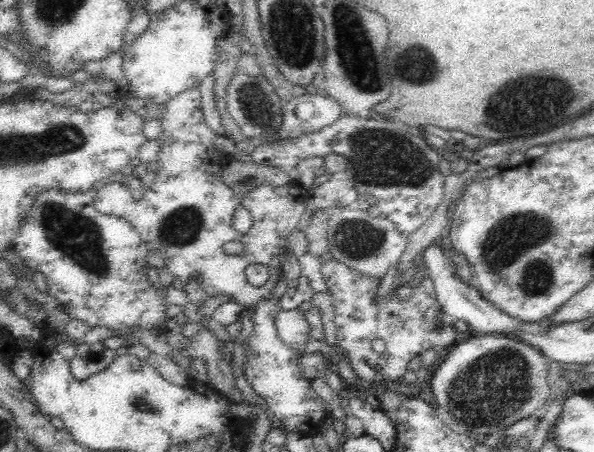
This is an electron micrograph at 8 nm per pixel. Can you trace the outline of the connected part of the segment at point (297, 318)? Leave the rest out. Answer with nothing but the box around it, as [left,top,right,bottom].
[275,308,309,357]

